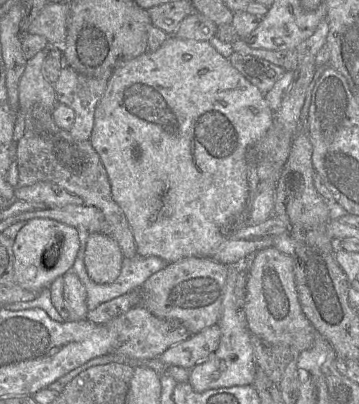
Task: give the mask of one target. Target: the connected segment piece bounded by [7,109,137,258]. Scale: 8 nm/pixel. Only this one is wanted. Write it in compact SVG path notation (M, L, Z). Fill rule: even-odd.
M32 109L27 112L19 110L14 124L14 133L10 145L11 164L7 173L7 182L10 186L25 187L38 182L51 182L67 192L80 197L85 206L95 207L104 216L103 233L117 242L124 258L133 258L137 255L133 233L129 227L125 214L113 200L111 186L103 163L91 145L90 141L75 140L69 132L59 128L52 117L51 112L43 109Z

